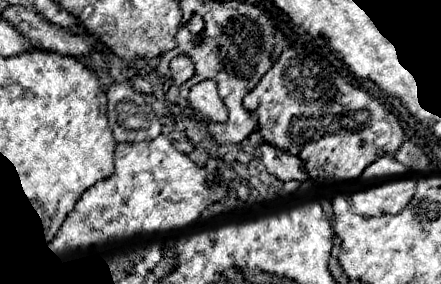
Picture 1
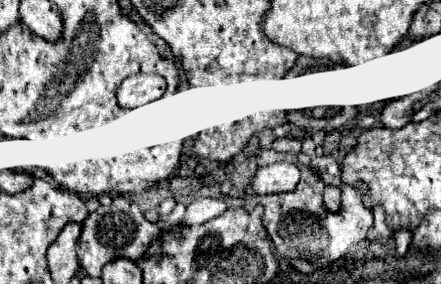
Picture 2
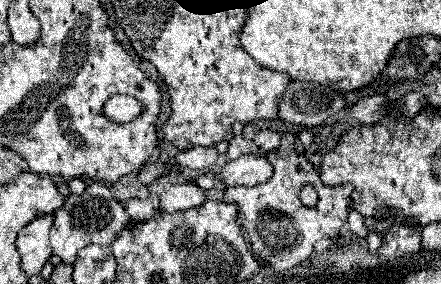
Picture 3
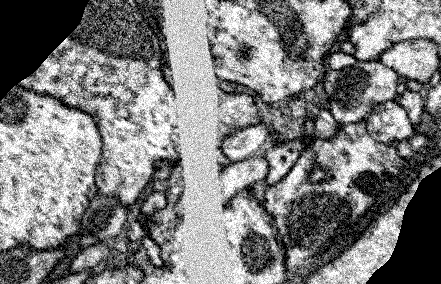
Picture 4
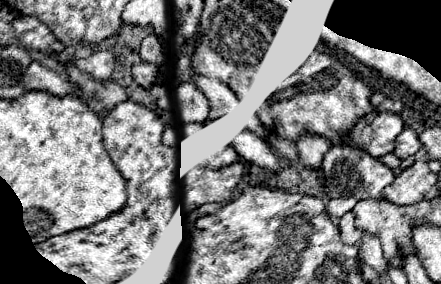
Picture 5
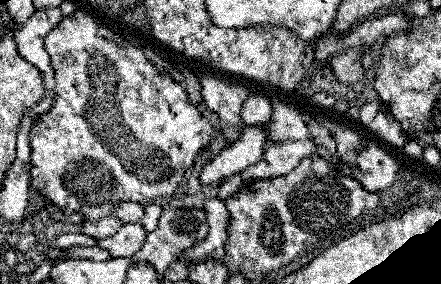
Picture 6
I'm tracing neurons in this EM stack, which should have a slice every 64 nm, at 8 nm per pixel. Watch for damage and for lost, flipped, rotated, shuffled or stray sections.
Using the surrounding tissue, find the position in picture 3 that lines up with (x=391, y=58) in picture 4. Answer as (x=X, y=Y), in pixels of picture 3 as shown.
(x=43, y=231)

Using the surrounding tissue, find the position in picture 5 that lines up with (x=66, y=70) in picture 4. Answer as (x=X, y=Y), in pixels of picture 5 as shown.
(x=99, y=247)

